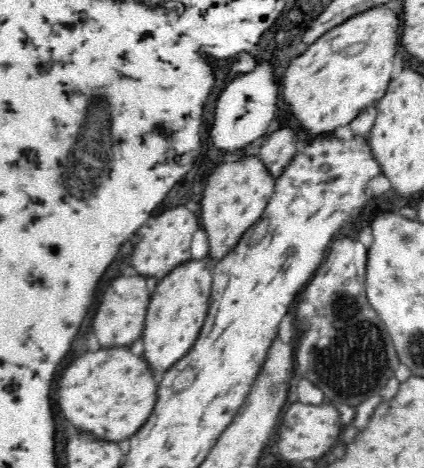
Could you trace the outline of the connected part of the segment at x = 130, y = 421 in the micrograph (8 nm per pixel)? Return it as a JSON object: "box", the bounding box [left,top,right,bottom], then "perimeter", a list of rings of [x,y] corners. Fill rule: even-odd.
{"box":[57,347,158,441],"perimeter":[[[109,347],[99,351],[87,351],[65,369],[57,387],[57,403],[65,419],[77,429],[89,431],[105,441],[123,441],[129,435],[137,433],[137,429],[151,415],[151,409],[155,407],[157,401],[157,385],[158,381],[155,381],[153,371],[149,369],[147,361],[143,361],[141,355],[135,355],[129,347],[119,347],[119,349]]]}

